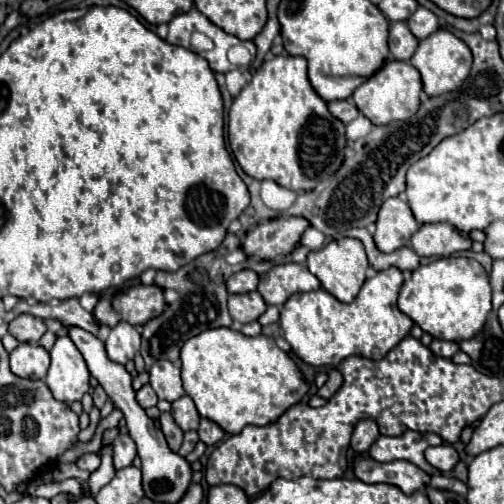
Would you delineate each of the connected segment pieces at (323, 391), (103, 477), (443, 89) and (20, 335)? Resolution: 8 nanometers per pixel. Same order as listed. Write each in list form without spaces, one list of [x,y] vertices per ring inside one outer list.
[[[332,369],[328,371],[328,381],[318,389],[318,397],[324,397],[324,399],[330,399],[338,389],[340,389],[340,383],[342,383],[342,375],[338,369]]]
[[[102,445],[102,449],[100,449],[100,467],[90,473],[90,479],[86,481],[88,491],[82,491],[80,495],[88,493],[90,497],[94,497],[104,485],[108,485],[112,481],[114,475],[116,475],[116,469],[112,465],[112,445]]]
[[[438,29],[430,37],[420,41],[420,45],[418,45],[416,53],[412,55],[410,63],[420,71],[422,83],[424,83],[424,91],[430,97],[436,97],[436,95],[454,91],[456,87],[462,85],[462,81],[468,77],[470,67],[472,67],[472,51],[462,39],[458,39],[448,29]]]
[[[18,315],[8,323],[8,331],[20,343],[36,343],[46,333],[46,323],[34,315]]]

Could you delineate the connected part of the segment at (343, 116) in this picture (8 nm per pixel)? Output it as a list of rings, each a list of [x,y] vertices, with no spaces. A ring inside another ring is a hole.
[[[340,99],[340,101],[330,101],[328,109],[332,111],[332,115],[336,115],[342,123],[350,123],[352,119],[356,119],[360,115],[356,103],[352,99]]]

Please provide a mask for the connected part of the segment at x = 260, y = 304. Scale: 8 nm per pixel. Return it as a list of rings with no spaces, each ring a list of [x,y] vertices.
[[[258,291],[252,293],[242,293],[242,295],[230,295],[228,297],[228,309],[230,309],[230,317],[238,323],[250,323],[256,321],[264,311],[266,311],[266,303],[262,299],[262,295]]]

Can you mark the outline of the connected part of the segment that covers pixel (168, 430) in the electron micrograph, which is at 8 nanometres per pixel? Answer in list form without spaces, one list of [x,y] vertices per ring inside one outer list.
[[[160,413],[160,427],[162,427],[172,451],[178,451],[182,445],[182,431],[180,431],[180,427],[176,427],[170,413]]]

